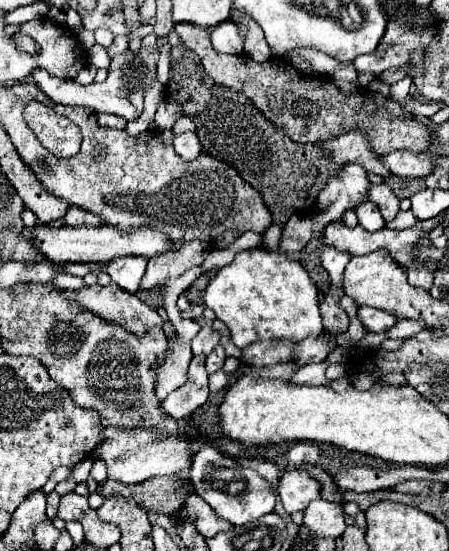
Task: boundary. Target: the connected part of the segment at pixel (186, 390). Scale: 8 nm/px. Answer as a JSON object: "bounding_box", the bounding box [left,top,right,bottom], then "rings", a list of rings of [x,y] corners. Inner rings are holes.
{"bounding_box":[161,355,209,419],"rings":[[[205,355],[191,359],[187,381],[167,395],[161,408],[173,419],[189,417],[197,407],[201,407],[209,397],[209,375],[205,371]]]}

